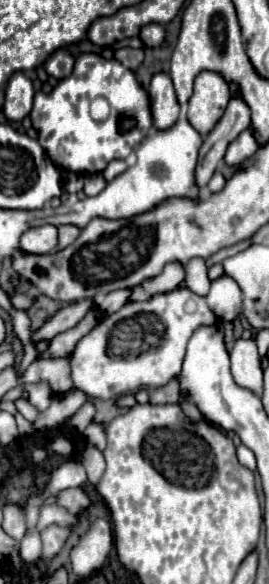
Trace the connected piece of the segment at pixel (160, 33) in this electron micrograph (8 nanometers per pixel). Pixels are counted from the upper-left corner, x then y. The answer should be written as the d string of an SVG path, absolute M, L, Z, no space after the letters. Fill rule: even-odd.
M146 24L140 32L140 38L146 46L160 46L164 40L164 28L160 24Z

